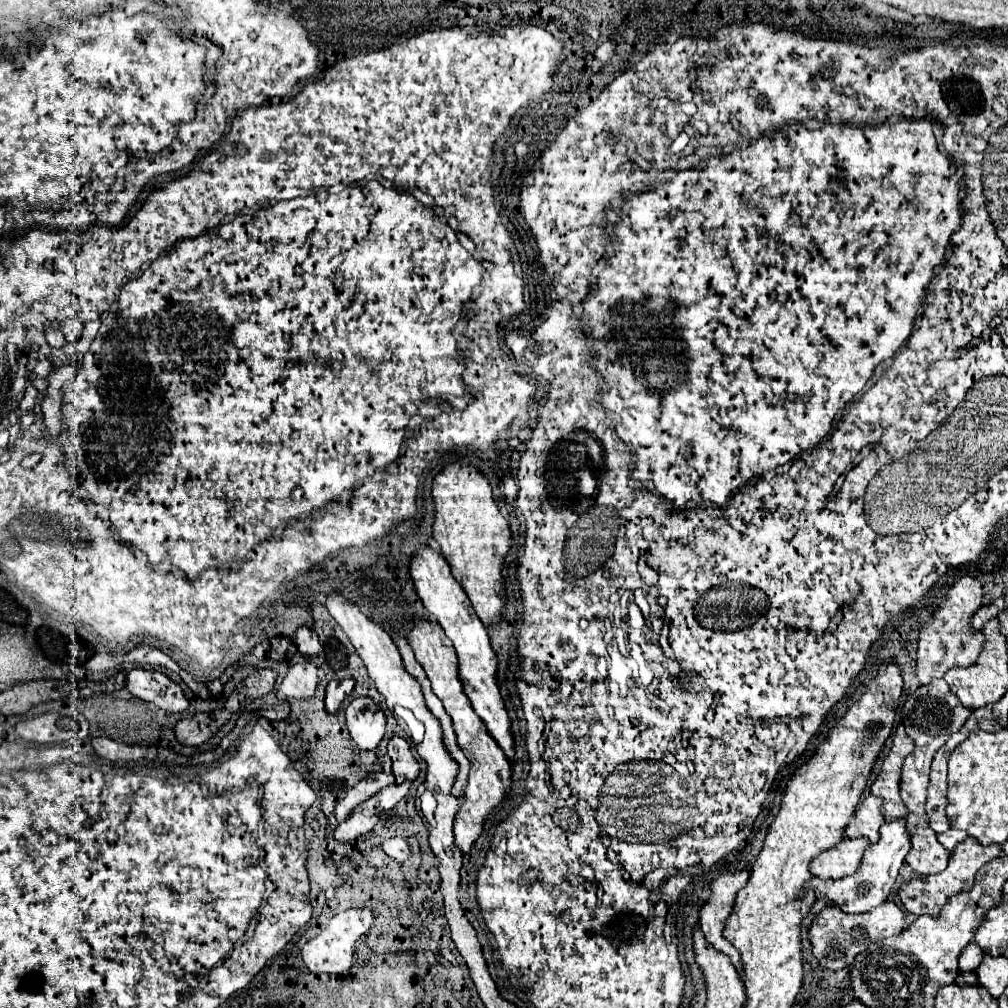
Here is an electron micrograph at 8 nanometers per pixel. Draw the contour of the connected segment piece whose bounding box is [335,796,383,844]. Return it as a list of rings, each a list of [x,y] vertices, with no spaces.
[[[377,796],[369,798],[367,802],[363,802],[361,806],[357,806],[355,812],[345,822],[341,822],[335,828],[335,840],[337,842],[343,842],[343,844],[355,842],[359,836],[363,836],[369,830],[373,830],[373,826],[379,822],[379,814],[381,812],[383,810],[379,806]]]

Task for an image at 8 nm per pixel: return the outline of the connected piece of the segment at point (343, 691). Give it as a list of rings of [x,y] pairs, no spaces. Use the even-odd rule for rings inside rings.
[[[331,680],[327,684],[327,696],[325,696],[325,710],[329,714],[337,712],[343,700],[351,694],[353,690],[353,680]]]

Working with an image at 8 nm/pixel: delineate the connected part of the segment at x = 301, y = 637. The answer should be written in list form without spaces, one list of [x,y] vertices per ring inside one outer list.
[[[299,628],[295,644],[297,644],[297,648],[303,656],[317,656],[319,650],[321,650],[317,634],[311,628]]]

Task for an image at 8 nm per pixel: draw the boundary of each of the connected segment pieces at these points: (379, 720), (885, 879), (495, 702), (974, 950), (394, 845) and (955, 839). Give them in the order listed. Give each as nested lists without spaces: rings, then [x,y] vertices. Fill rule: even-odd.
[[[369,698],[351,700],[345,708],[351,740],[361,750],[375,750],[385,734],[385,714]]]
[[[897,818],[895,822],[885,822],[881,832],[881,840],[877,844],[871,844],[865,852],[859,870],[853,876],[839,878],[833,882],[833,886],[827,886],[825,880],[813,878],[809,882],[809,888],[817,892],[817,898],[825,898],[831,904],[841,906],[845,912],[869,912],[883,904],[889,898],[889,892],[895,884],[895,878],[899,874],[899,868],[905,862],[907,850],[911,848],[911,836],[907,834],[907,818]]]
[[[421,546],[417,554],[411,558],[411,576],[415,580],[415,588],[419,598],[423,600],[427,612],[441,624],[445,630],[447,638],[453,642],[455,652],[459,656],[459,678],[463,682],[465,694],[473,704],[475,714],[485,722],[489,734],[497,740],[497,744],[503,748],[505,756],[513,762],[515,760],[515,744],[513,744],[513,732],[511,732],[511,718],[505,708],[505,700],[499,690],[497,682],[497,670],[499,670],[499,660],[497,654],[491,648],[487,628],[481,624],[479,616],[475,614],[471,600],[459,586],[459,582],[453,578],[449,564],[445,558],[435,552],[429,546]]]
[[[972,940],[959,955],[959,971],[977,970],[979,962],[982,961],[983,954],[984,952],[980,946]]]
[[[391,838],[391,840],[385,840],[383,842],[383,850],[395,858],[397,862],[405,862],[409,856],[411,856],[411,850],[409,850],[409,844],[405,838]]]
[[[951,828],[951,830],[947,830],[947,832],[943,832],[943,834],[937,834],[937,840],[947,848],[947,850],[953,850],[959,842],[963,842],[967,838],[967,834],[963,834],[963,830],[955,830],[955,828]]]

